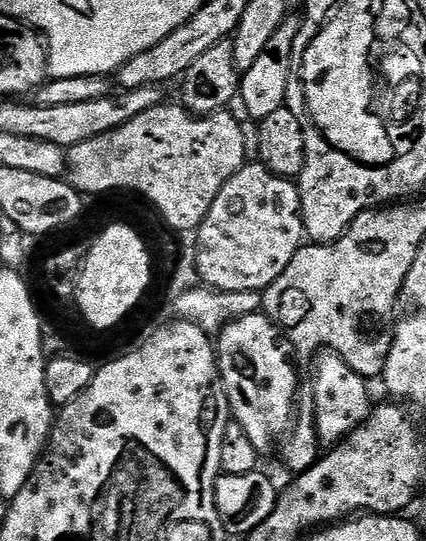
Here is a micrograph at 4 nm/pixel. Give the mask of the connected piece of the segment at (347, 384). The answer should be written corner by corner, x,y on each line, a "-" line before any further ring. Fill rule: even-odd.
328,350
316,353
313,364
313,421
317,424
317,438
322,445
340,444
349,433
365,423
371,411
366,377
359,375
339,354

